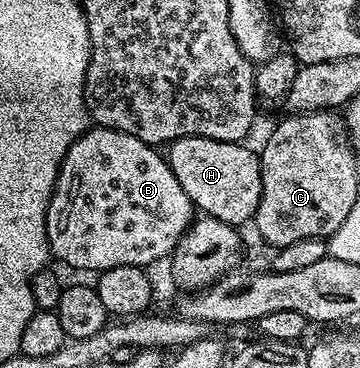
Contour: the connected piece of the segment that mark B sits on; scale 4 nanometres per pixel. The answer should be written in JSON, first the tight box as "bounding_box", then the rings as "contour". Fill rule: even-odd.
{"bounding_box":[45,126,195,273],"contour":[[[98,126],[86,131],[69,146],[63,157],[63,165],[57,174],[57,180],[53,186],[45,214],[45,232],[49,242],[49,253],[54,260],[58,259],[59,262],[66,263],[67,266],[74,267],[77,271],[100,273],[107,269],[115,269],[119,265],[148,268],[149,263],[155,262],[156,259],[161,259],[164,255],[165,258],[172,256],[175,245],[181,240],[185,230],[193,224],[195,208],[191,197],[187,197],[187,193],[183,193],[183,185],[179,185],[179,181],[175,181],[175,173],[169,167],[168,158],[162,152],[160,155],[157,151],[160,150],[156,146],[139,141],[139,137],[131,137],[122,131],[113,131],[110,127]]]}

